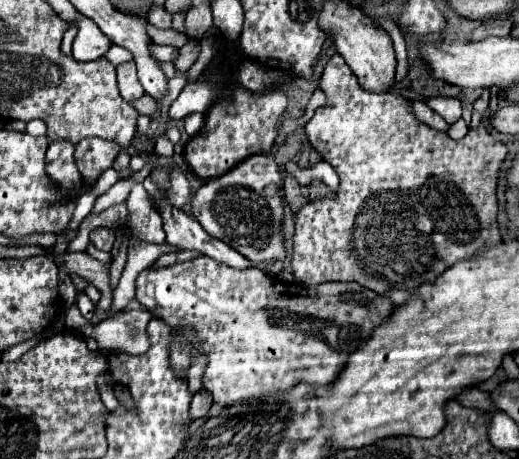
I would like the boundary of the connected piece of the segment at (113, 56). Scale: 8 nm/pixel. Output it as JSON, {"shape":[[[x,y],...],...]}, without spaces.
{"shape":[[[111,46],[103,58],[105,58],[109,64],[113,62],[113,66],[117,68],[119,64],[123,64],[123,62],[131,60],[133,56],[131,56],[131,52],[129,52],[129,50],[125,50],[125,48],[119,48],[119,46]]]}

